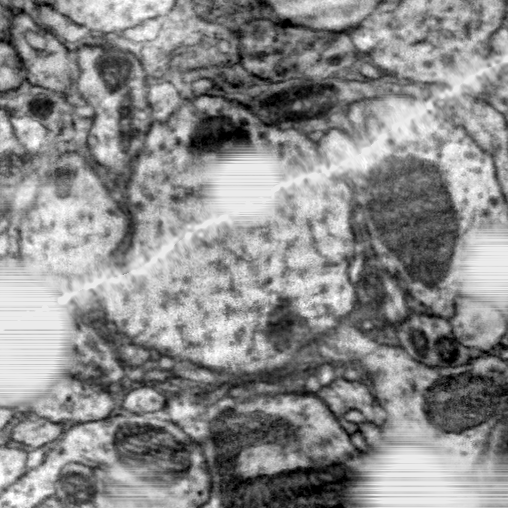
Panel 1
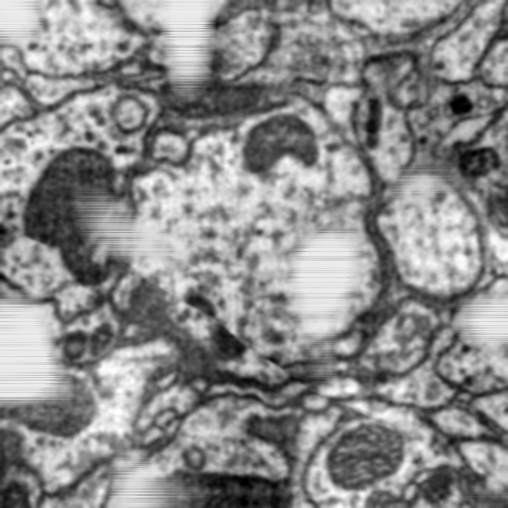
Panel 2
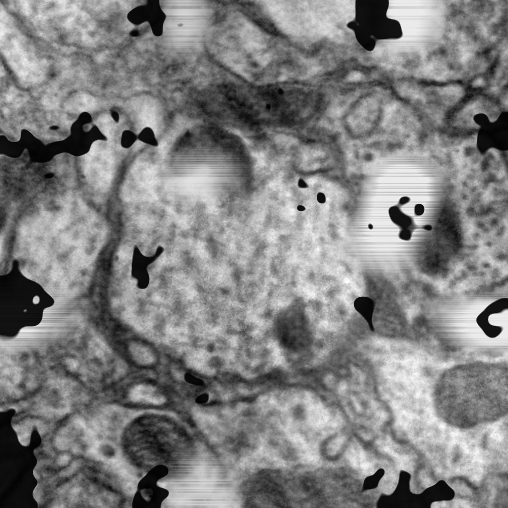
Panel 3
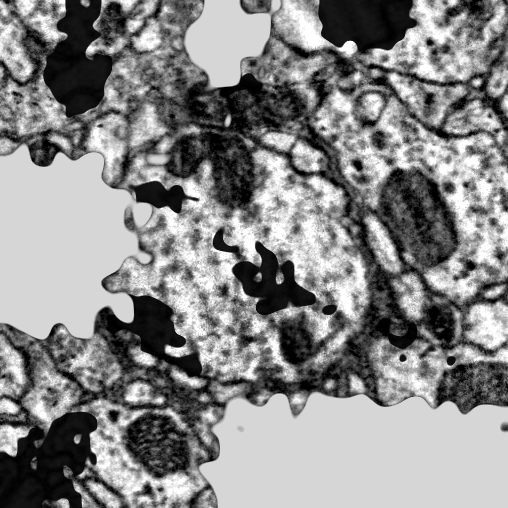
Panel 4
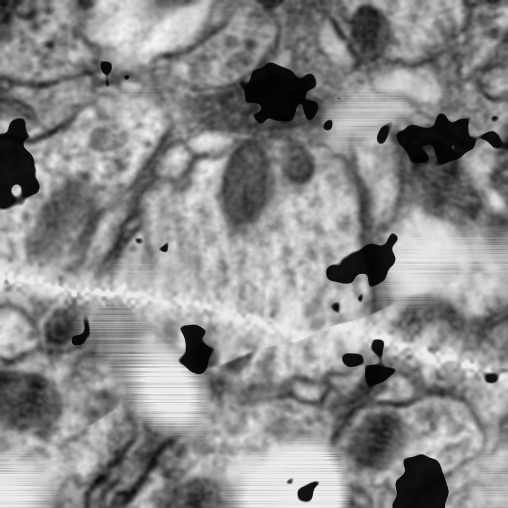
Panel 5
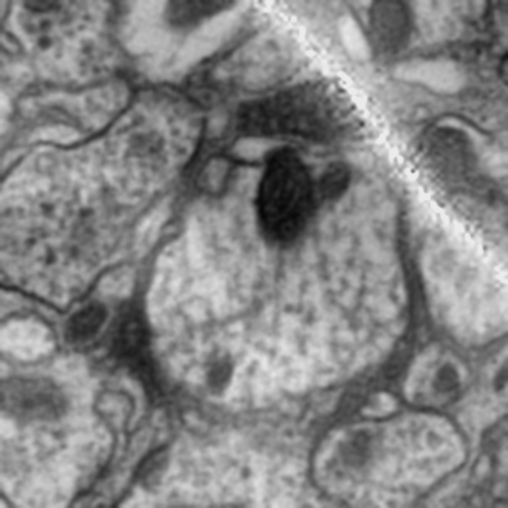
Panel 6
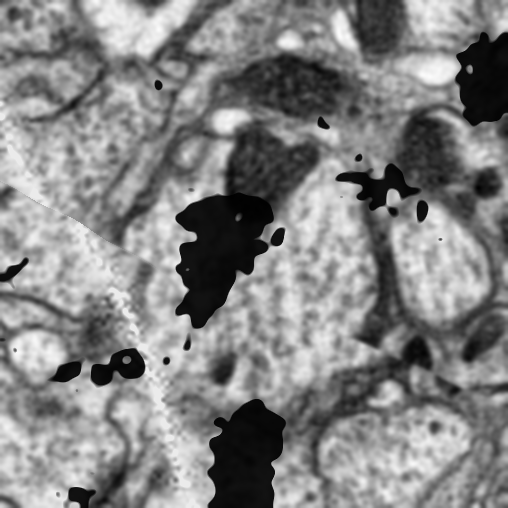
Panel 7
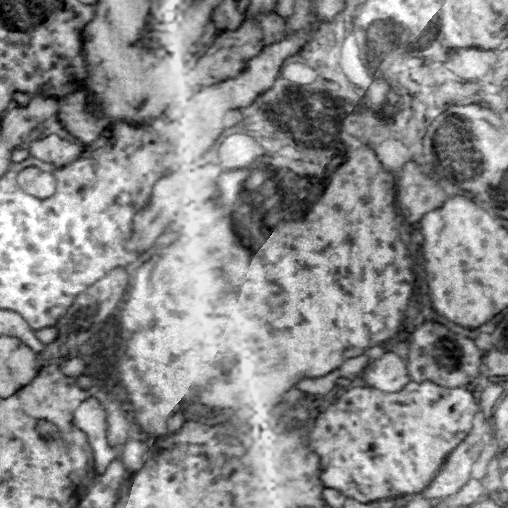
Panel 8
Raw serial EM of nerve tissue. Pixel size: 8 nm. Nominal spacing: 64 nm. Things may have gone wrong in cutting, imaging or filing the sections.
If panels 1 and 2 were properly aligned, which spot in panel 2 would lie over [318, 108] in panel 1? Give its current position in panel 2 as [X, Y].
[181, 106]

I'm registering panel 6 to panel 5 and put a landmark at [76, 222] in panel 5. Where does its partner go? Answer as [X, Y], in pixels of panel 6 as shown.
[113, 228]

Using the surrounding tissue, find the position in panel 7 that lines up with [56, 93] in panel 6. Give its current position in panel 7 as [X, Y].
[25, 65]

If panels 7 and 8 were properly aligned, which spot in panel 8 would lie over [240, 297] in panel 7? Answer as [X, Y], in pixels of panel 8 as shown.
[270, 289]

